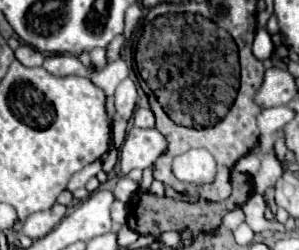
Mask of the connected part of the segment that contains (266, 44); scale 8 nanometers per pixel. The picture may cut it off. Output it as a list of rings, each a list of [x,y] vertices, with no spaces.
[[[259,28],[254,37],[254,45],[252,45],[252,53],[256,59],[262,61],[262,51],[274,51],[274,45],[271,36],[266,29]]]

